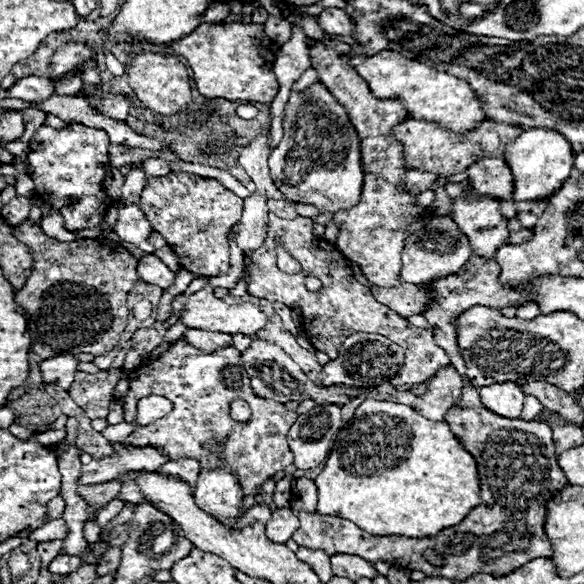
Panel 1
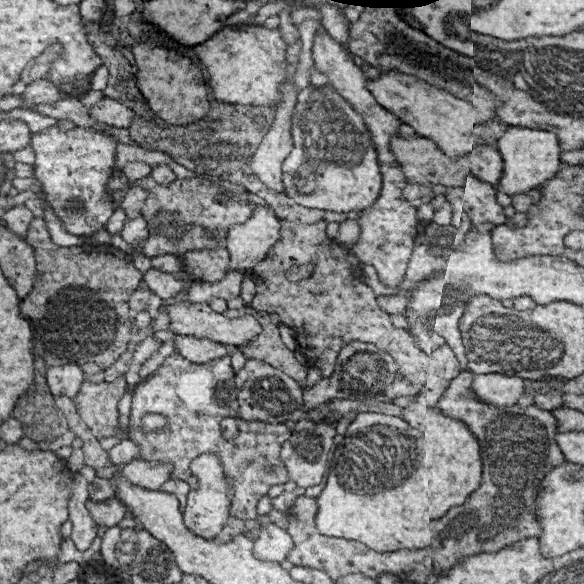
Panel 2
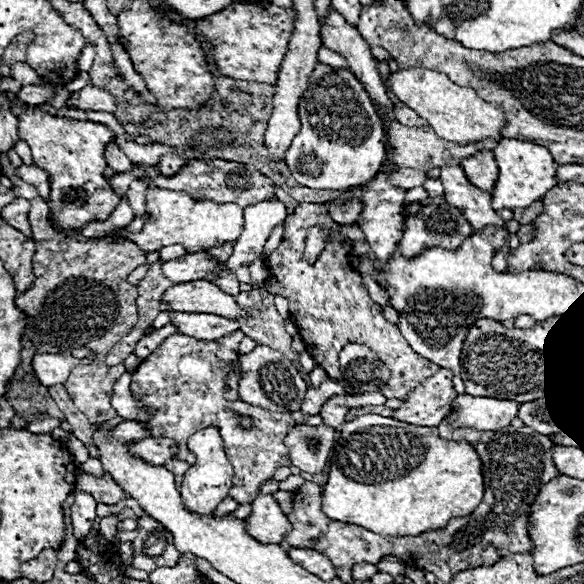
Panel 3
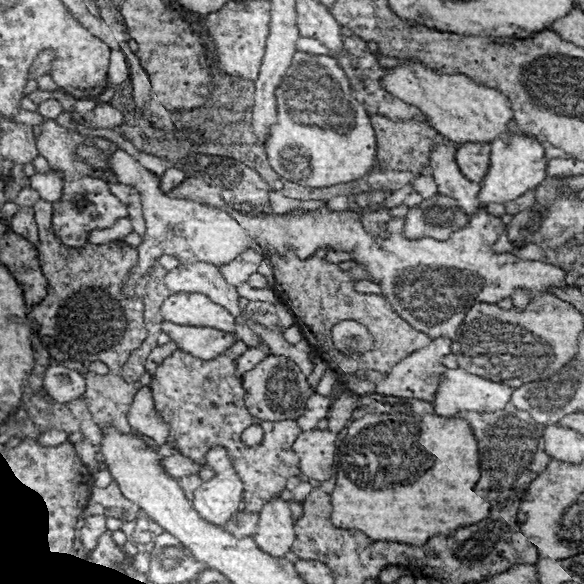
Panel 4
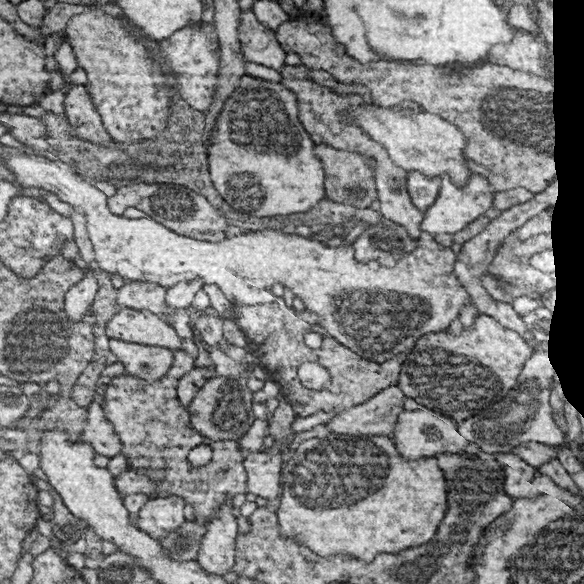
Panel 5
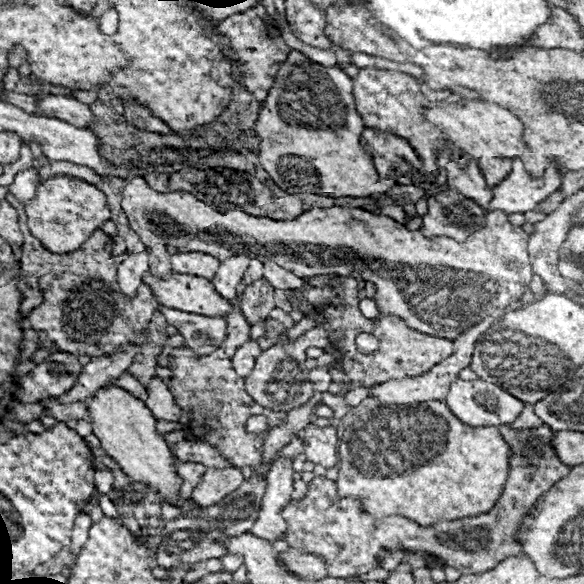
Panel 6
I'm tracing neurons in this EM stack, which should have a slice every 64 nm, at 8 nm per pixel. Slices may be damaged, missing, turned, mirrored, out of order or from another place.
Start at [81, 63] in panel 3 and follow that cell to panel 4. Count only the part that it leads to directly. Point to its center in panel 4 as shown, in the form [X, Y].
[120, 71]

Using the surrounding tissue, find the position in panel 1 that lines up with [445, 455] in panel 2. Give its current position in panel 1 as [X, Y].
[444, 469]

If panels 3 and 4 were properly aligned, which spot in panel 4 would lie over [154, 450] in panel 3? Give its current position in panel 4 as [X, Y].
[166, 467]

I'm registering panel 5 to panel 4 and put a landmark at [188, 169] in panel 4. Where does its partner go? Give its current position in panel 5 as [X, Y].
[118, 177]

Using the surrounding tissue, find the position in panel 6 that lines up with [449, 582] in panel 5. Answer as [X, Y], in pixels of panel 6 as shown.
[505, 550]

